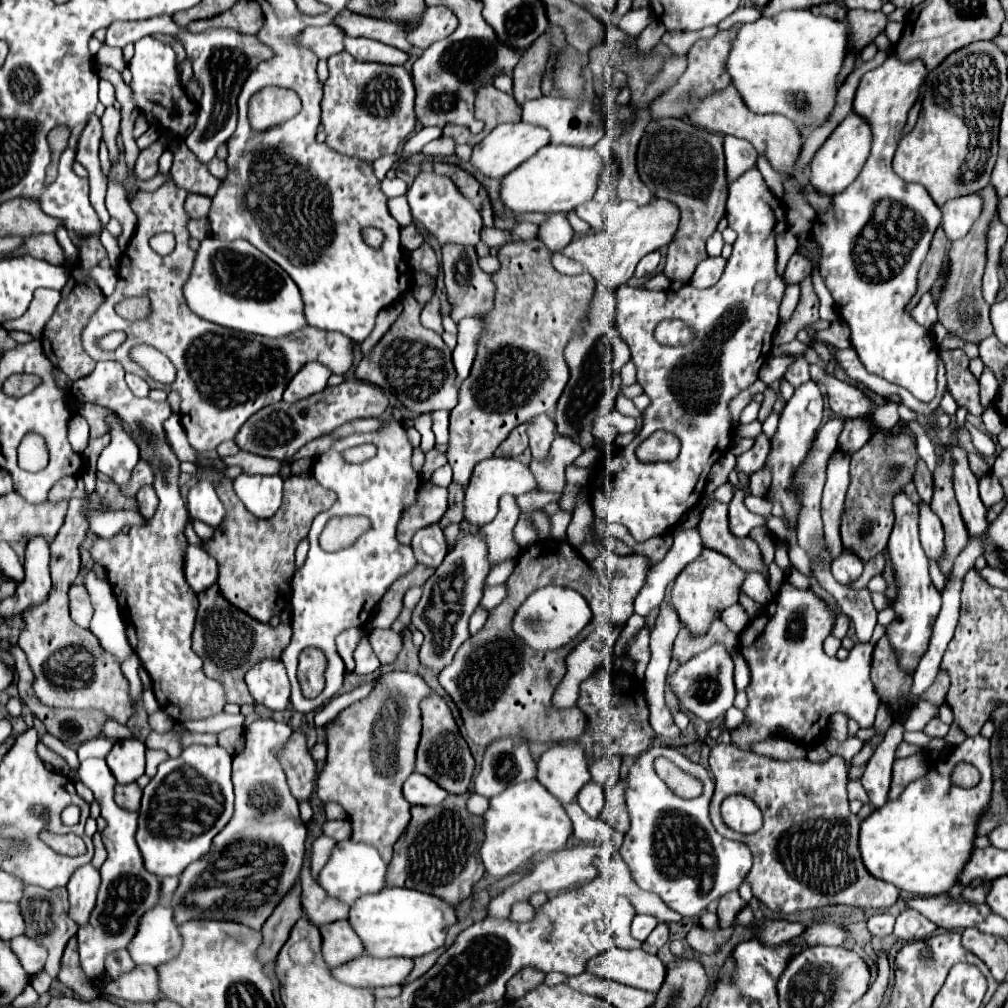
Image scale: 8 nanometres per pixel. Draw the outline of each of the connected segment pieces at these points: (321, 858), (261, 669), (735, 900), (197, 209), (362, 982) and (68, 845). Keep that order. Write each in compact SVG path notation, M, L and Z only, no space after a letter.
M320 836L320 838L316 838L314 840L314 844L312 844L312 878L314 878L314 882L318 882L318 874L320 874L320 870L324 868L324 864L328 862L328 858L330 858L330 854L332 854L332 850L336 848L336 840L332 840L332 838L328 838L328 836Z
M262 660L258 668L252 668L246 674L246 684L258 704L264 704L274 712L288 708L290 680L280 660Z
M734 890L734 892L728 892L726 896L722 896L720 902L718 902L718 918L720 918L720 926L722 926L722 928L732 926L738 908L744 908L744 906L746 906L746 902L740 898L740 894L738 894L736 890Z
M190 194L186 198L186 212L192 216L192 218L206 218L208 212L210 212L210 206L212 206L212 200L208 196L198 196L198 194Z
M364 954L350 964L342 964L334 968L334 978L342 980L344 984L358 986L358 988L378 988L378 986L392 986L404 984L406 976L412 972L414 962L410 958L374 958Z
M42 832L40 834L40 840L44 842L44 844L48 844L54 852L58 852L58 854L66 854L66 856L78 856L78 854L84 854L86 852L86 846L84 846L84 842L82 842L82 838L80 836L76 836L76 834L62 834L62 836L58 836L58 834L50 834L50 832Z

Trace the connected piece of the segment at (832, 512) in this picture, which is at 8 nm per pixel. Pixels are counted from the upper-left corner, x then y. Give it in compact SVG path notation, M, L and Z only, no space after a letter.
M838 450L834 462L830 462L828 466L824 494L822 494L824 536L832 560L844 550L840 540L840 520L844 514L844 498L848 490L848 464L850 464L850 454Z

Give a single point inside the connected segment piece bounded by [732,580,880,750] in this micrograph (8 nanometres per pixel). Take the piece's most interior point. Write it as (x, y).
(794, 687)

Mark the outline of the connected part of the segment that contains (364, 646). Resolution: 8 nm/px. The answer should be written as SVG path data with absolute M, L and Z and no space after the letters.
M362 640L354 652L354 660L356 660L356 674L360 676L366 676L366 674L372 674L376 668L380 668L380 662L378 658L372 654L372 648L368 644L368 640Z

